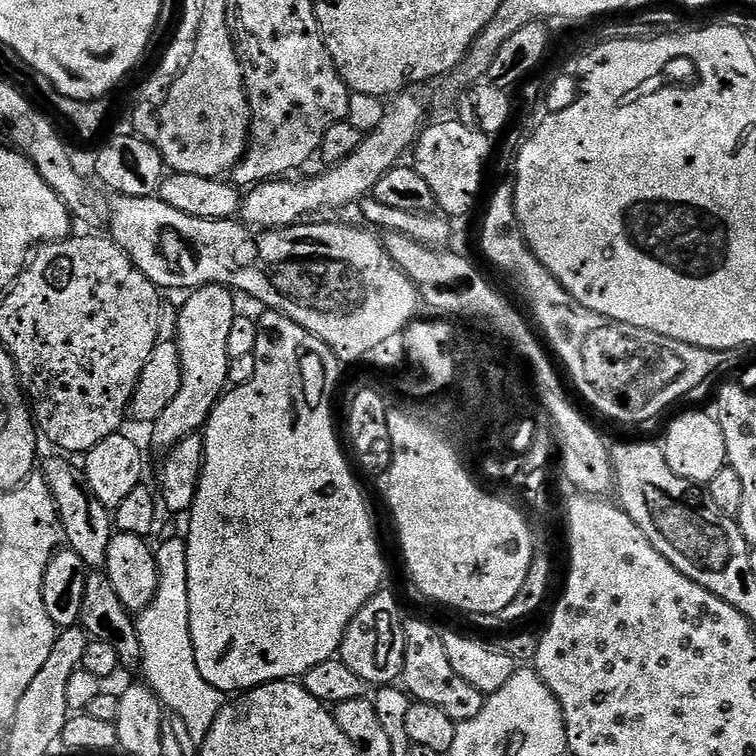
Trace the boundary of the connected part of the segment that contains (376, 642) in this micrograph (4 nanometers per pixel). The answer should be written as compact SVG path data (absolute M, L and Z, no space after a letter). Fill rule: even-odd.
M381 590L369 598L366 606L354 614L340 643L339 660L368 686L392 686L401 679L404 670L404 621L396 596Z

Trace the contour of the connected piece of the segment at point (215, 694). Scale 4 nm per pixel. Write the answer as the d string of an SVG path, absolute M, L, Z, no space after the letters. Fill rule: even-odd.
M176 536L155 545L156 565L160 571L158 590L154 594L154 602L150 602L150 606L135 617L135 624L141 643L139 667L144 670L143 679L165 709L177 716L175 719L182 725L187 739L199 746L204 743L210 728L214 726L214 720L224 709L226 696L210 686L202 674L198 674L198 662L194 658L194 642L190 632L187 549L187 539L180 537L179 540Z

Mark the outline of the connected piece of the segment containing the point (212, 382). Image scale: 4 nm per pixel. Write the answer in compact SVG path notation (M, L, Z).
M207 284L204 288L195 289L192 296L180 308L180 317L176 320L176 351L180 354L180 389L174 394L174 402L162 410L162 414L153 420L150 425L152 431L152 444L161 450L173 448L182 438L195 436L208 422L208 415L225 390L229 387L228 367L232 364L230 358L230 326L234 326L234 318L238 315L236 308L237 297L233 289L222 284Z

